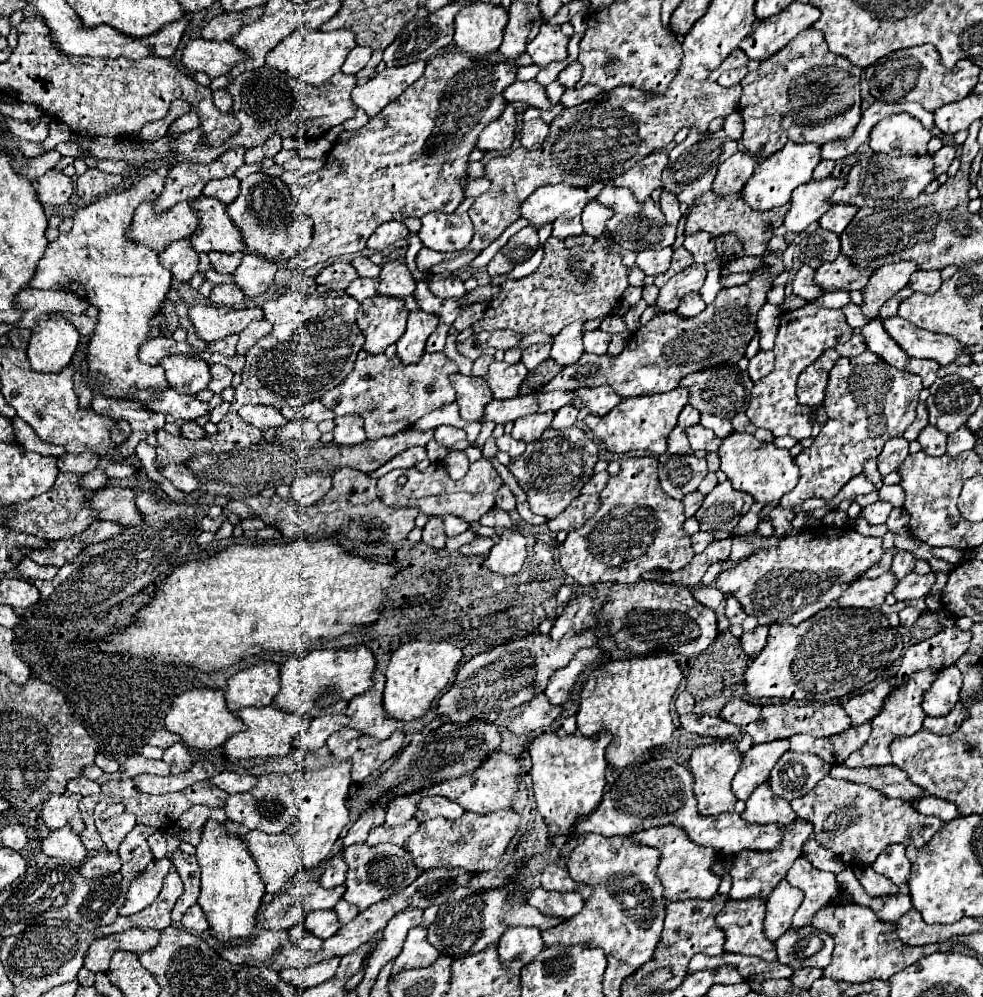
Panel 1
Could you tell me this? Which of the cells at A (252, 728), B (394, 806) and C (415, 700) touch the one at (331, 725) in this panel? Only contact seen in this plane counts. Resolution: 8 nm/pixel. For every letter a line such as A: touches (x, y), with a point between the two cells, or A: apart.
A: touches (299, 732)
B: apart
C: apart

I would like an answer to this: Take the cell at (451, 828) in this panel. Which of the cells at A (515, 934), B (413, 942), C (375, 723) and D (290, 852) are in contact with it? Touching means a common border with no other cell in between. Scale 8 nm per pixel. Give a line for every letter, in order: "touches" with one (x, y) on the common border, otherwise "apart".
A: apart
B: apart
C: apart
D: apart

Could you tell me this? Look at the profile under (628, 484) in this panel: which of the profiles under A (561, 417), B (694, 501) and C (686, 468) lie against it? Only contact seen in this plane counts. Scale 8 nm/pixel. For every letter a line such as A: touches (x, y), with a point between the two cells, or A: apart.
A: apart
B: touches (683, 509)
C: touches (661, 486)

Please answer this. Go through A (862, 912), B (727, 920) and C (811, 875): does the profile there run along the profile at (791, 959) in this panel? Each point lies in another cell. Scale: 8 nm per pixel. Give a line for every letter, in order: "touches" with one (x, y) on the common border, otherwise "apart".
A: touches (831, 937)
B: touches (775, 949)
C: touches (800, 927)

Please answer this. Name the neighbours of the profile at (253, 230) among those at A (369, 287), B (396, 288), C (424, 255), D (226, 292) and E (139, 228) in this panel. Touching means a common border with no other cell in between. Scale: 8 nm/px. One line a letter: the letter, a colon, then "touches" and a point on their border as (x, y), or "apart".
A: apart
B: apart
C: apart
D: apart
E: apart

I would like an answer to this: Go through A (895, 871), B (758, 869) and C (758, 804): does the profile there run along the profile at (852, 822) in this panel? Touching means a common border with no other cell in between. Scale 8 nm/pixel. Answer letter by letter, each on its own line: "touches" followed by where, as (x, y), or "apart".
A: touches (889, 846)
B: touches (808, 822)
C: touches (793, 809)

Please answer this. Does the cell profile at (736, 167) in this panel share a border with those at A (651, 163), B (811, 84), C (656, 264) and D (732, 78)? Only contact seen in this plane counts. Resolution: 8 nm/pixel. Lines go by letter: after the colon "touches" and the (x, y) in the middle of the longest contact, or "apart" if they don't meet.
A: apart
B: touches (751, 154)
C: apart
D: apart

